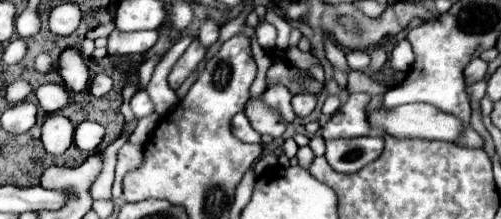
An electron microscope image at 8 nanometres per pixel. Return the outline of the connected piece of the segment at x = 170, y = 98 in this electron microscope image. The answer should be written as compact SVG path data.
M191 34L183 36L183 38L175 44L175 48L171 48L171 50L165 54L167 58L161 60L161 62L155 66L153 78L151 78L149 86L147 86L147 92L149 92L151 100L155 102L155 106L157 106L157 114L161 114L161 116L165 116L165 114L179 102L177 94L175 94L175 92L169 88L169 84L167 84L167 74L171 72L171 66L179 60L179 56L187 50L187 46L191 44L191 40L193 40Z

